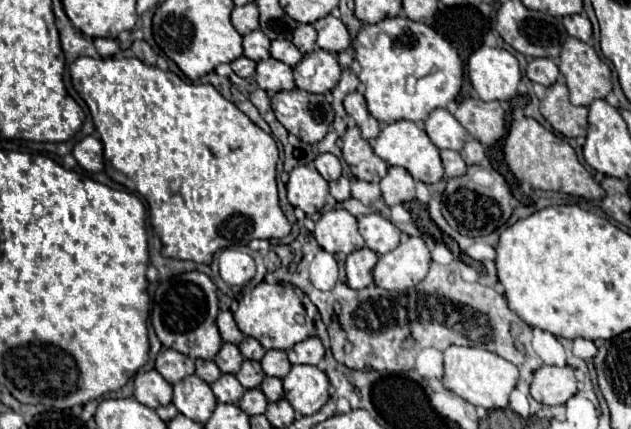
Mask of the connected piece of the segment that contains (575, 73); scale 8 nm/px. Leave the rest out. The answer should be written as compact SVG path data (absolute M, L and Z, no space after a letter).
M568 38L560 52L560 74L570 90L574 106L590 106L598 98L606 98L612 90L610 68L602 62L596 50L576 38Z

